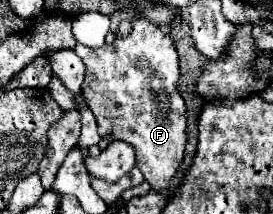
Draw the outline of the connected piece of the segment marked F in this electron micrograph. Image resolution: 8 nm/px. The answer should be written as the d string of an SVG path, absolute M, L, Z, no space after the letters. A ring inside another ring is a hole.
M136 17L134 29L128 37L116 37L112 43L104 43L98 49L88 49L86 45L76 45L74 49L86 65L86 77L82 83L82 95L96 117L100 137L112 137L112 141L126 141L136 151L136 167L142 171L144 179L150 183L152 191L160 191L170 185L172 177L180 169L186 149L186 105L178 93L178 53L168 33L162 27L150 23L144 17Z

